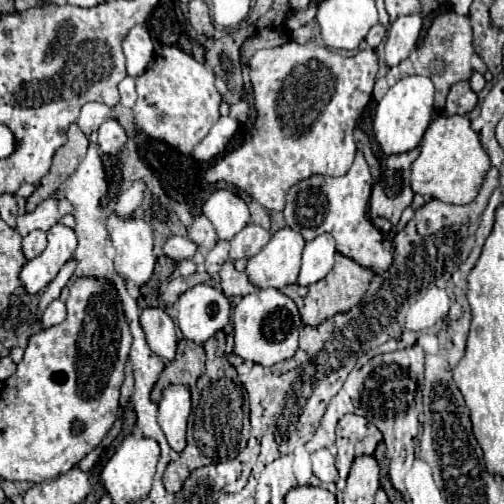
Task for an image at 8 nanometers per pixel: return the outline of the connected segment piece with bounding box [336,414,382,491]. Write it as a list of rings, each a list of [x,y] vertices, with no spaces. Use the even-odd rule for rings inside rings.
[[[346,414],[336,428],[336,468],[339,480],[338,491],[343,491],[352,462],[362,454],[374,454],[376,446],[382,442],[382,434],[374,424],[356,414]]]

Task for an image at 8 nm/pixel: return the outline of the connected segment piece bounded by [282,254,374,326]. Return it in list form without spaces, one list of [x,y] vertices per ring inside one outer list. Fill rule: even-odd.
[[[336,254],[336,264],[334,264],[334,268],[328,272],[328,276],[324,280],[320,280],[316,284],[310,284],[310,286],[292,284],[292,286],[286,286],[282,292],[296,302],[296,306],[300,310],[300,316],[302,316],[302,322],[306,326],[318,326],[324,320],[332,318],[334,314],[348,312],[350,308],[354,308],[362,300],[362,296],[366,294],[372,276],[374,274],[370,270],[358,266],[354,260],[344,258],[342,254]]]

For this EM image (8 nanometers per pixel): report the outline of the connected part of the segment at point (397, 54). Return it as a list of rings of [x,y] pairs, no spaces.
[[[406,14],[398,16],[388,30],[386,40],[386,64],[396,66],[414,50],[418,36],[422,30],[422,16],[420,14]]]

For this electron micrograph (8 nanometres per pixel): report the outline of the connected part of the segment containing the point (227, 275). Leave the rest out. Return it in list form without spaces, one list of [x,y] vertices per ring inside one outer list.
[[[225,262],[219,272],[222,280],[222,292],[230,296],[246,296],[256,292],[256,288],[250,284],[250,280],[245,273],[240,273],[232,262]]]

